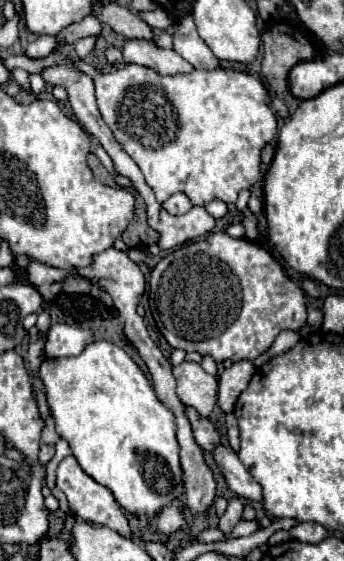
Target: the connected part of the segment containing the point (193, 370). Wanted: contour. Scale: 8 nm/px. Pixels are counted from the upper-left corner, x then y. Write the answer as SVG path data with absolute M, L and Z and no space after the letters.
M182 362L180 366L174 366L174 376L178 376L176 394L182 404L194 408L200 418L208 418L216 406L218 380L204 372L198 362Z

